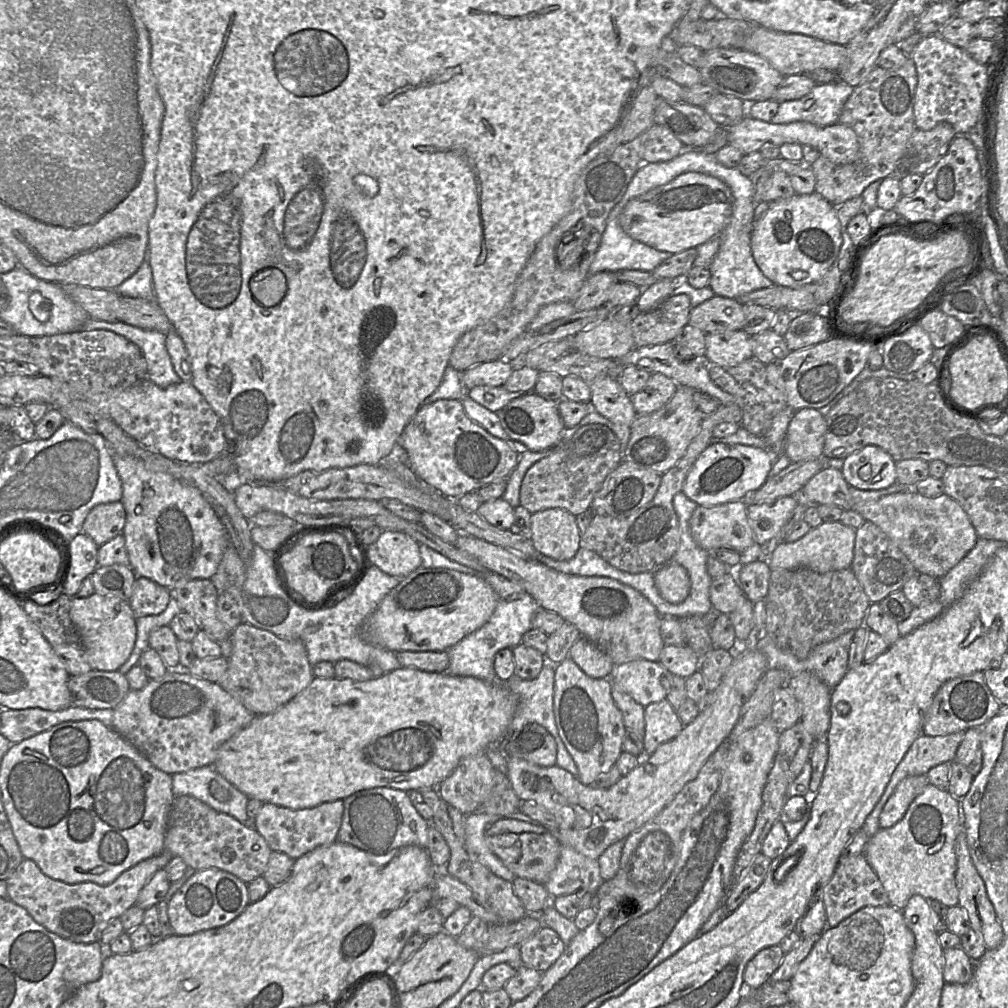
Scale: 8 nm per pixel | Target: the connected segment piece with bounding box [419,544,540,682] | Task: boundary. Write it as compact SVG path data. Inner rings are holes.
M419 544L419 551L422 560L421 566L423 568L446 568L479 576L497 594L499 601L488 622L447 650L449 665L446 672L444 672L454 676L470 676L486 682L496 682L497 677L494 670L496 653L502 649L512 649L522 642L523 635L533 628L532 618L540 609L539 604L520 585L498 573L489 570L486 572L478 572L443 556L426 545Z

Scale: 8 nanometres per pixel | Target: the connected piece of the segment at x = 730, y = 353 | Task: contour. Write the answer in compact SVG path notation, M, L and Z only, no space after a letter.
M743 330L705 335L704 361L709 365L734 367L753 357L753 339Z

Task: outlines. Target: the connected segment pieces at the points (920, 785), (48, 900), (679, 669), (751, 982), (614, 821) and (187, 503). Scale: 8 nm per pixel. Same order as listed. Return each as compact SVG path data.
M926 774L903 779L897 785L880 813L880 828L892 827L901 820L912 801L923 792L928 784L929 781Z
M158 857L145 859L122 872L112 883L67 884L45 875L31 859L24 858L7 879L7 898L25 908L40 925L60 937L76 943L99 942L109 921L119 918L135 905L142 888L159 870Z
M686 645L664 646L659 663L672 675L688 678L699 669L701 659Z
M779 945L761 949L745 967L743 974L745 989L756 990L766 983L780 966L784 954Z
M739 645L731 665L713 692L713 703L700 712L691 723L684 726L675 738L658 746L654 753L647 755L637 767L609 788L584 785L578 777L557 765L541 767L520 758L510 758L507 759L507 775L512 788L522 801L533 801L555 817L558 825L558 839L563 846L572 847L575 851L598 860L611 844L626 839L632 832L657 816L684 785L697 776L705 761L730 734L737 722L741 707L755 690L758 681L767 669L768 662L765 654L755 648Z
M112 458L121 479L120 502L126 512L122 534L135 574L169 590L188 580L211 579L230 542L225 526L201 491L169 474L149 470L137 458Z

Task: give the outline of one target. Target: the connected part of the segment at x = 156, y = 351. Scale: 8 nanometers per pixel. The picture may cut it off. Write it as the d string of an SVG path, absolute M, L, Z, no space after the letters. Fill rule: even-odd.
M88 319L81 330L92 331L104 329L119 334L142 351L147 362L147 379L161 388L181 382L174 370L166 348L166 335L156 330L146 330L124 322L106 322Z

